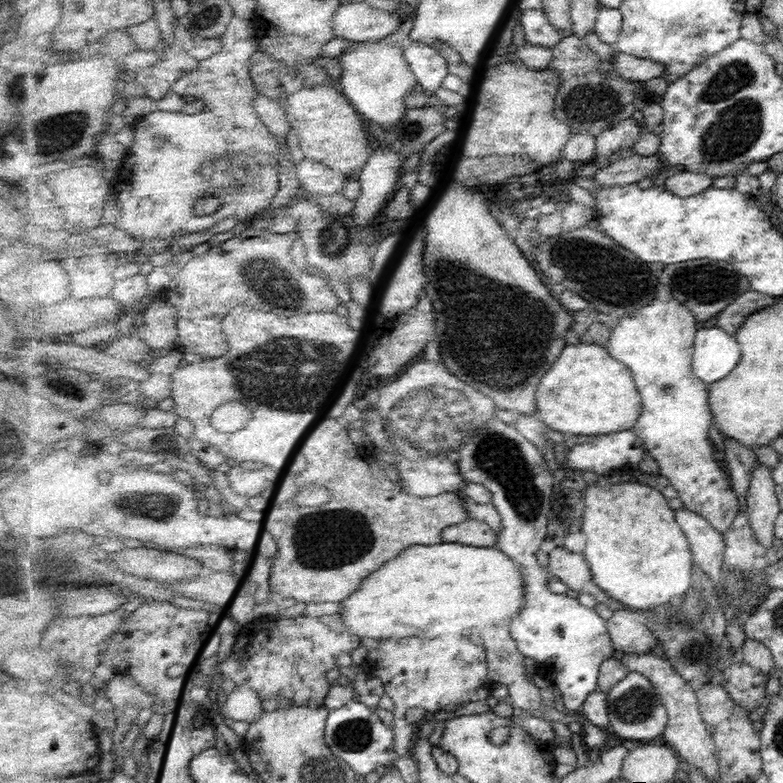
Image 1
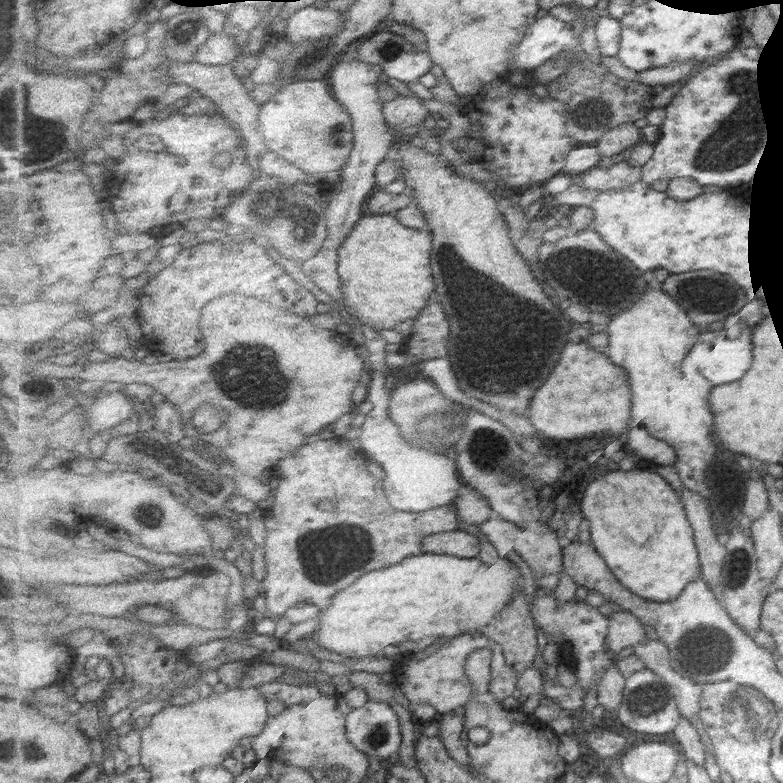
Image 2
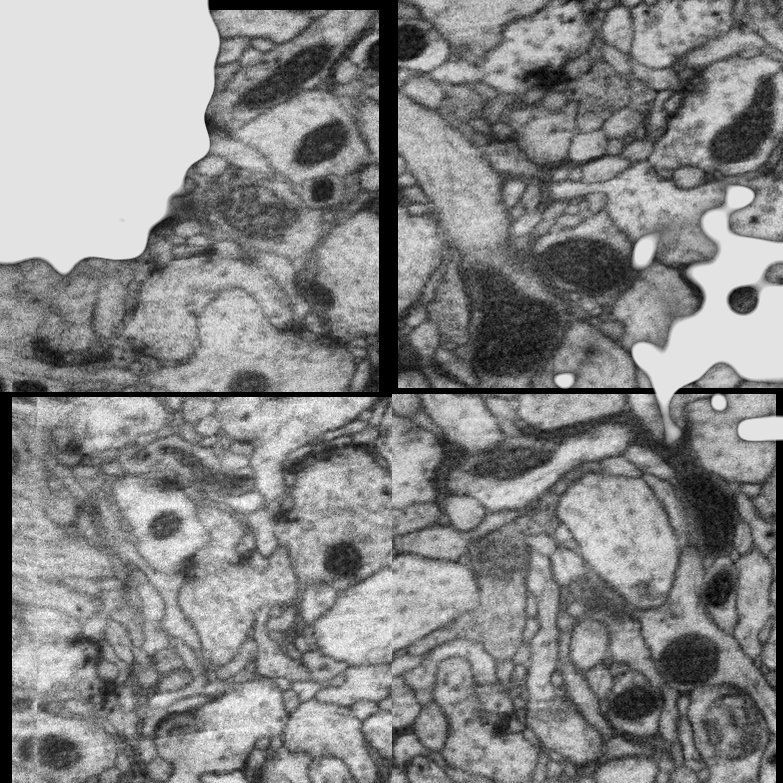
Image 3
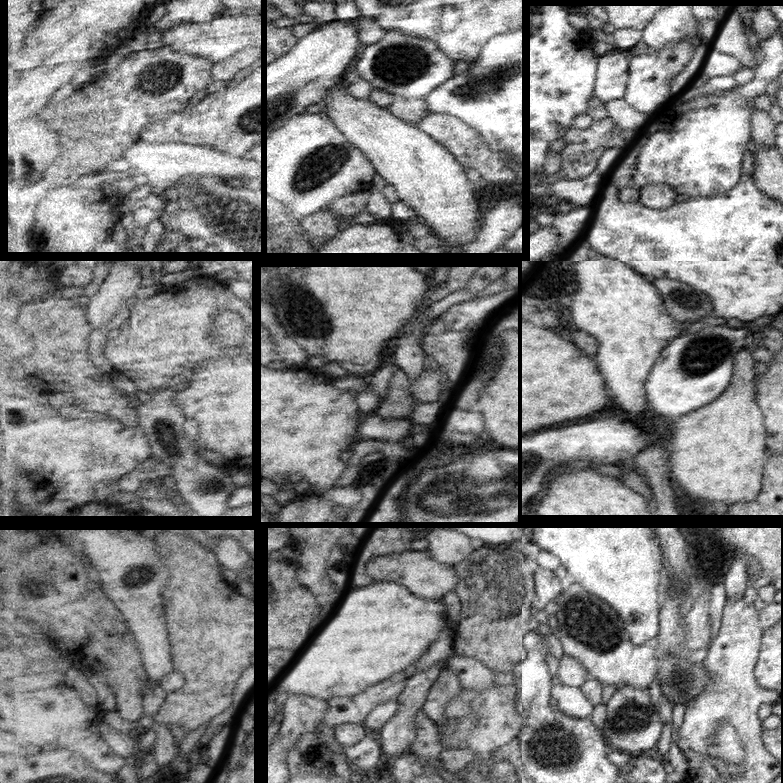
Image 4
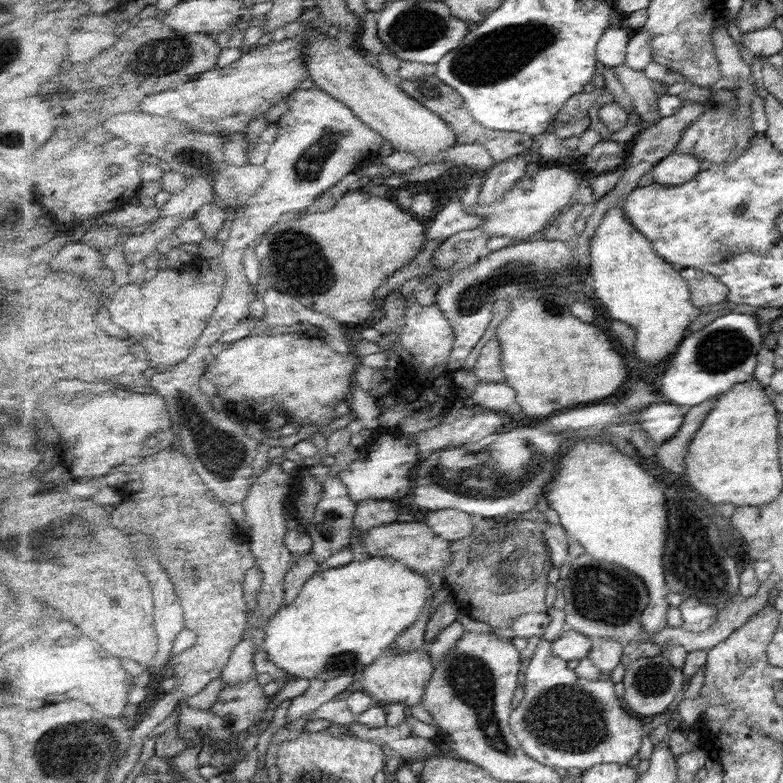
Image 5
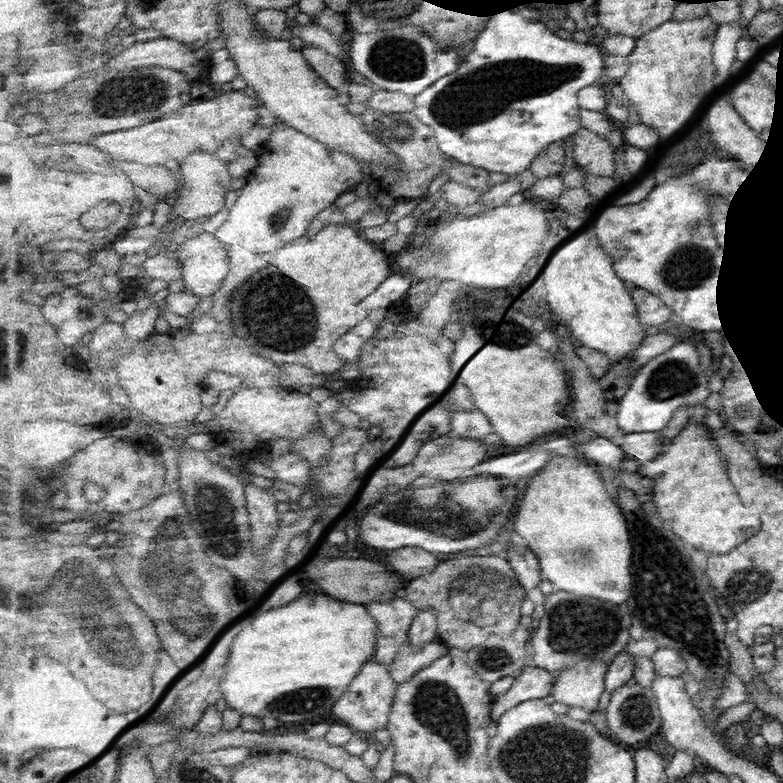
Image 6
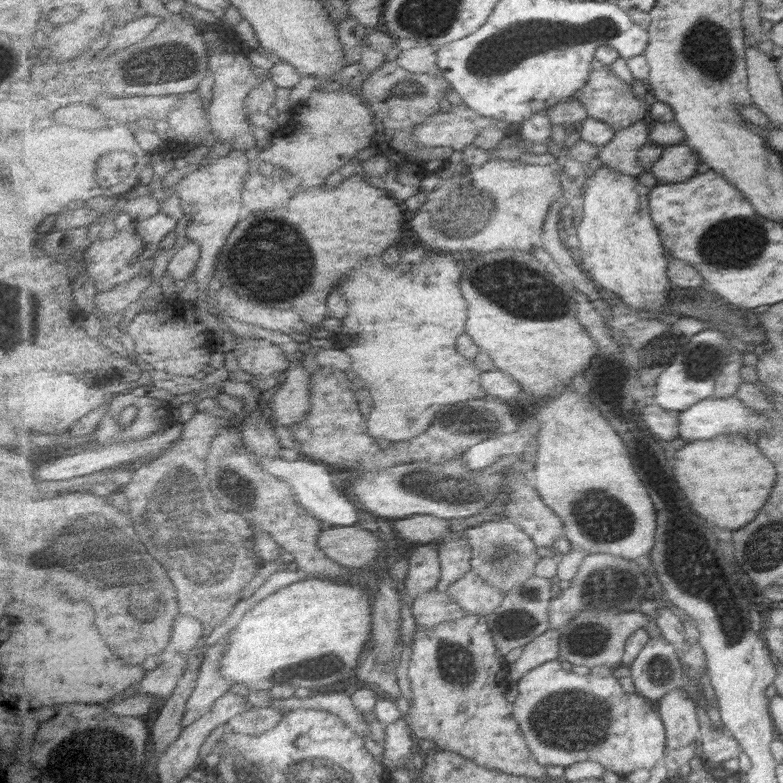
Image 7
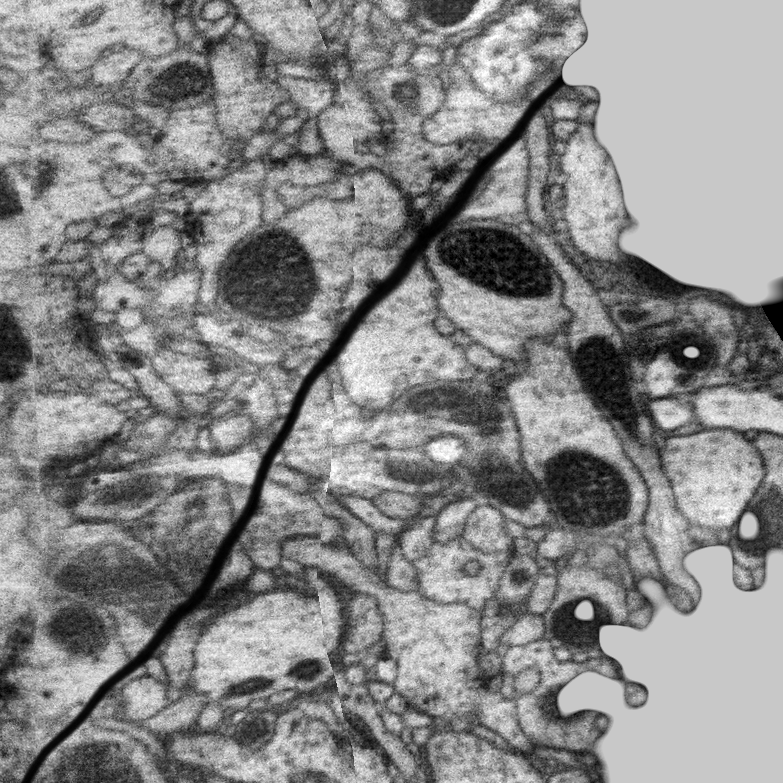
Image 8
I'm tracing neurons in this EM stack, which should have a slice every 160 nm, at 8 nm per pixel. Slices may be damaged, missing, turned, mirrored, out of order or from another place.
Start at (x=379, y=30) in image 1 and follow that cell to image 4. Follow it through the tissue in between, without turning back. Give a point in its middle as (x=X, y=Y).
(x=218, y=40)

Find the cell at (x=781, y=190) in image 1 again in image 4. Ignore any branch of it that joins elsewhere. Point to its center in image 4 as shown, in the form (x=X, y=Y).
(x=773, y=176)

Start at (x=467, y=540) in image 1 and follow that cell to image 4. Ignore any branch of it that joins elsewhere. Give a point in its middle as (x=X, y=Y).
(x=426, y=579)

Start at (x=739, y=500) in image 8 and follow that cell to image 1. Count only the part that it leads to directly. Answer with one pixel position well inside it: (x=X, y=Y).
(x=756, y=402)

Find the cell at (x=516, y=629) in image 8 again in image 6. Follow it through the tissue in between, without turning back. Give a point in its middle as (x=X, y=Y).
(x=535, y=682)

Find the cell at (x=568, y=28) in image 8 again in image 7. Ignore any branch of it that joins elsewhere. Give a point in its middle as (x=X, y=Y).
(x=538, y=49)

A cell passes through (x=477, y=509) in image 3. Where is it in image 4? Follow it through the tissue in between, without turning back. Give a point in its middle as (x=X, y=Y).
(x=449, y=547)

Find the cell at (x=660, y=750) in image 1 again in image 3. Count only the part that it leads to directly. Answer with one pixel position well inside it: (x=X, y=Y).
(x=630, y=776)

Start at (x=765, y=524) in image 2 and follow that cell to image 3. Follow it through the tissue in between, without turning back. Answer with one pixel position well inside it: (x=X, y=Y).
(x=756, y=573)

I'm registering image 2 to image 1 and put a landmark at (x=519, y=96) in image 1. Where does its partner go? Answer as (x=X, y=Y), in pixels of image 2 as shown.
(x=529, y=109)

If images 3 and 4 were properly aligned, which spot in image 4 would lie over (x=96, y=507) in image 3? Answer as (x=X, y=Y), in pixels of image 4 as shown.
(x=71, y=550)

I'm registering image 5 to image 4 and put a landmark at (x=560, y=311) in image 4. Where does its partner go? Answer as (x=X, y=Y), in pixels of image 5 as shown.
(x=591, y=303)

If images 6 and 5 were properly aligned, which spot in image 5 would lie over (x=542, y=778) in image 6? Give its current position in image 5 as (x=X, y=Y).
(x=565, y=740)

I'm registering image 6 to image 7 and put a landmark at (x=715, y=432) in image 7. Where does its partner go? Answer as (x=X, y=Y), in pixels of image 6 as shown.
(x=674, y=459)

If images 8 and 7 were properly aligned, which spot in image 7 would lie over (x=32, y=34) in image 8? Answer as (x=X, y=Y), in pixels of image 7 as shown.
(x=27, y=19)

